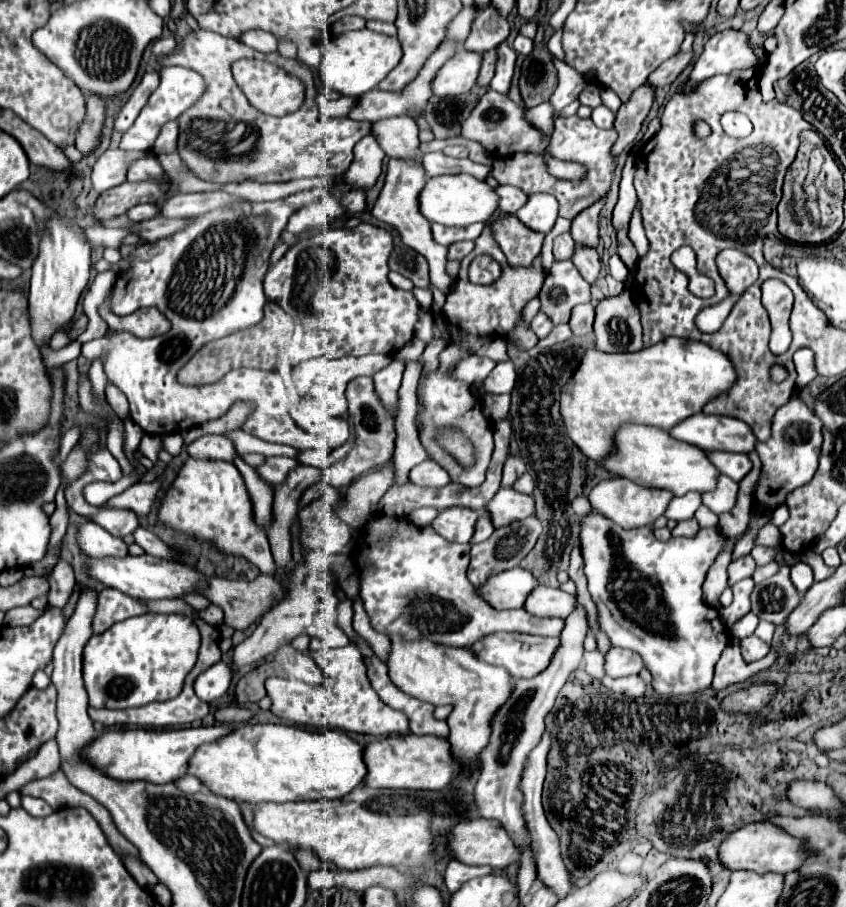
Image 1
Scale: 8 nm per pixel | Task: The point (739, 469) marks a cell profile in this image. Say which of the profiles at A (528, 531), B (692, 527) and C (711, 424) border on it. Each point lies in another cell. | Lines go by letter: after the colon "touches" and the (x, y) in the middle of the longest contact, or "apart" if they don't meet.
A: apart
B: apart
C: touches (728, 451)

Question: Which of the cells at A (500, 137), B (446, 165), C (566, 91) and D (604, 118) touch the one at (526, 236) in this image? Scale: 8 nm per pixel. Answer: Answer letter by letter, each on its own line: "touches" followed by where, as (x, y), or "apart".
A: apart
B: apart
C: apart
D: apart

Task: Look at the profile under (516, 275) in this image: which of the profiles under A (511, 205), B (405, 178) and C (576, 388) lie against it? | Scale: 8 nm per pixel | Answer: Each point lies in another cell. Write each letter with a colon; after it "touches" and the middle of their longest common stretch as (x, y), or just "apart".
A: apart
B: touches (453, 288)
C: apart

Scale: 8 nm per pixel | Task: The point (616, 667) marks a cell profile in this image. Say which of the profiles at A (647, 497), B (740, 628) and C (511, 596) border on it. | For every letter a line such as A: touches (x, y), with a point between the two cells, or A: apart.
A: apart
B: apart
C: apart

